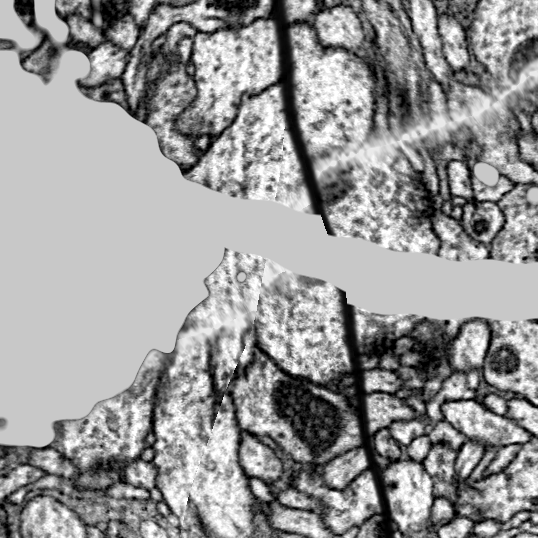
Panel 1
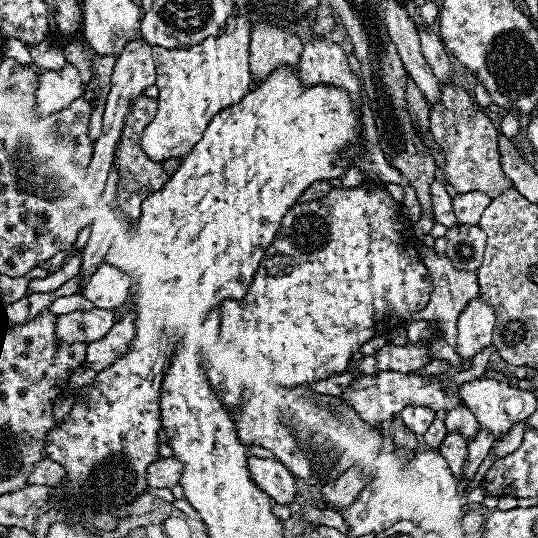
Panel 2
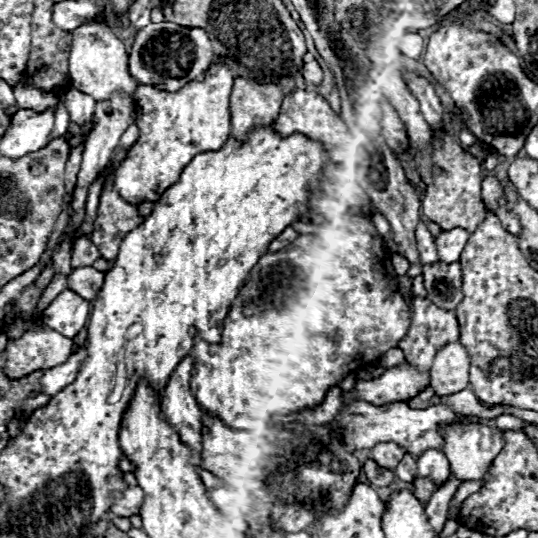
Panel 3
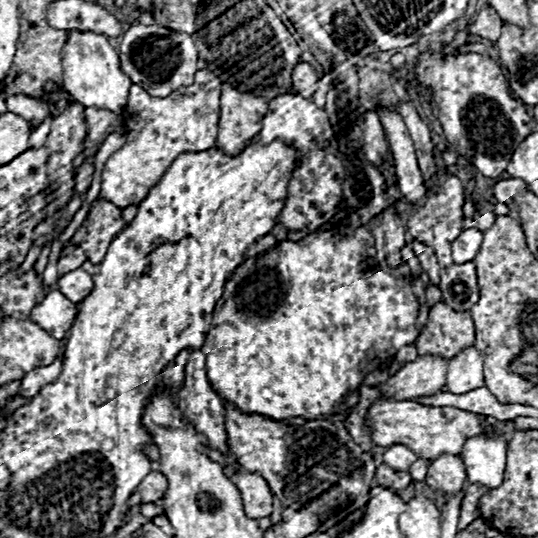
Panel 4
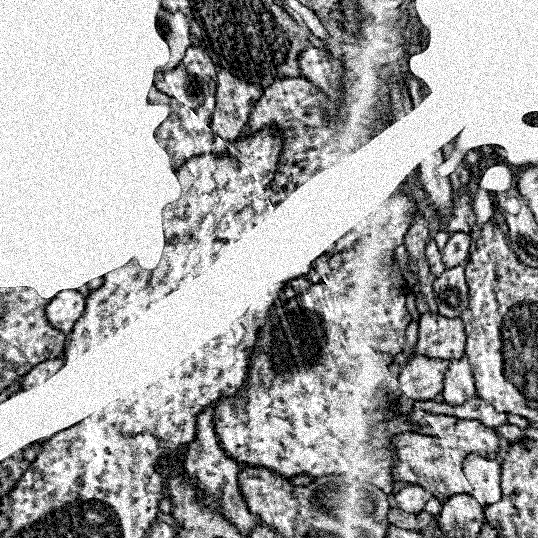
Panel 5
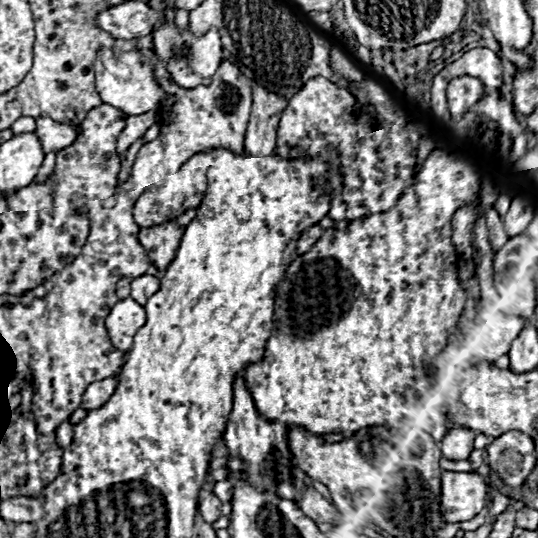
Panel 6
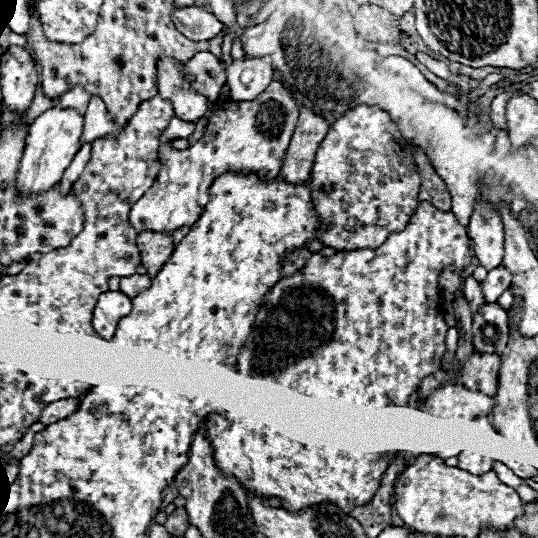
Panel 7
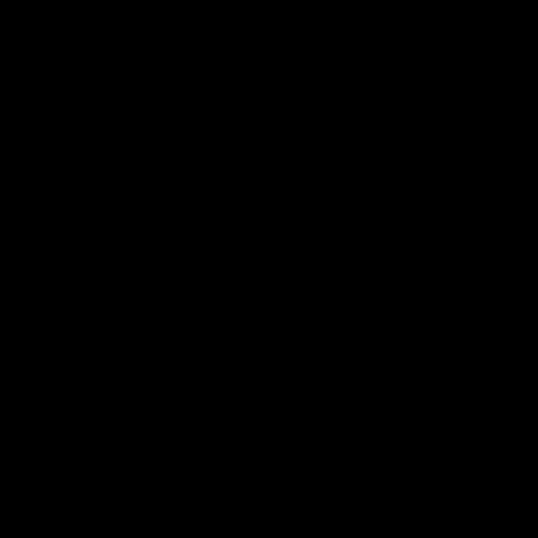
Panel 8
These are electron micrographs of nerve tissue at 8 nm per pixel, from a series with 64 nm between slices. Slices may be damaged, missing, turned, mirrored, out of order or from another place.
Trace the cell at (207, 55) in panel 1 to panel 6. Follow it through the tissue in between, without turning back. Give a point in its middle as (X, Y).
(201, 120)

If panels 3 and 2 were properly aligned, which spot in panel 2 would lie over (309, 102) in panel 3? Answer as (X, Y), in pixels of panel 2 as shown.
(328, 56)

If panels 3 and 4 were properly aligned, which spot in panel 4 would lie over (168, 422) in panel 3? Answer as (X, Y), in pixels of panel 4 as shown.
(185, 405)

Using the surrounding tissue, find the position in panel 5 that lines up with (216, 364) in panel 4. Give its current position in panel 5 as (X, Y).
(226, 417)

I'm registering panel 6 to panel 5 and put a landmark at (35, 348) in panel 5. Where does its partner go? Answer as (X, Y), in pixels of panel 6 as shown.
(96, 365)

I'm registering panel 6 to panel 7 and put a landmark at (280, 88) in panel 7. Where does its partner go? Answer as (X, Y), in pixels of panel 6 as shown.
(231, 72)

